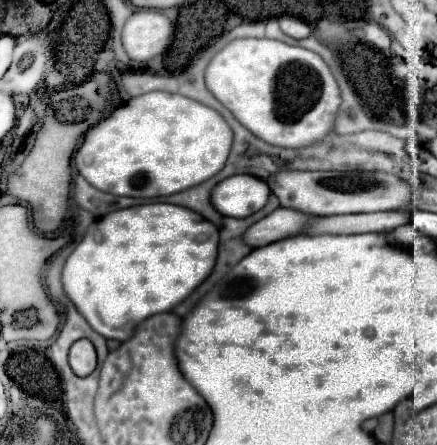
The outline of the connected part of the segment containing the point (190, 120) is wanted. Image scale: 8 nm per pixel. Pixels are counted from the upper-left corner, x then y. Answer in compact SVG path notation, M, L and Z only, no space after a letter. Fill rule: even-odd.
M148 92L130 98L126 104L112 110L86 134L78 150L74 152L74 166L80 176L84 176L94 188L102 192L112 192L114 196L134 196L134 198L156 198L170 196L188 190L208 178L212 178L220 168L224 168L232 146L232 130L226 120L212 108L198 104L180 94L170 92Z

